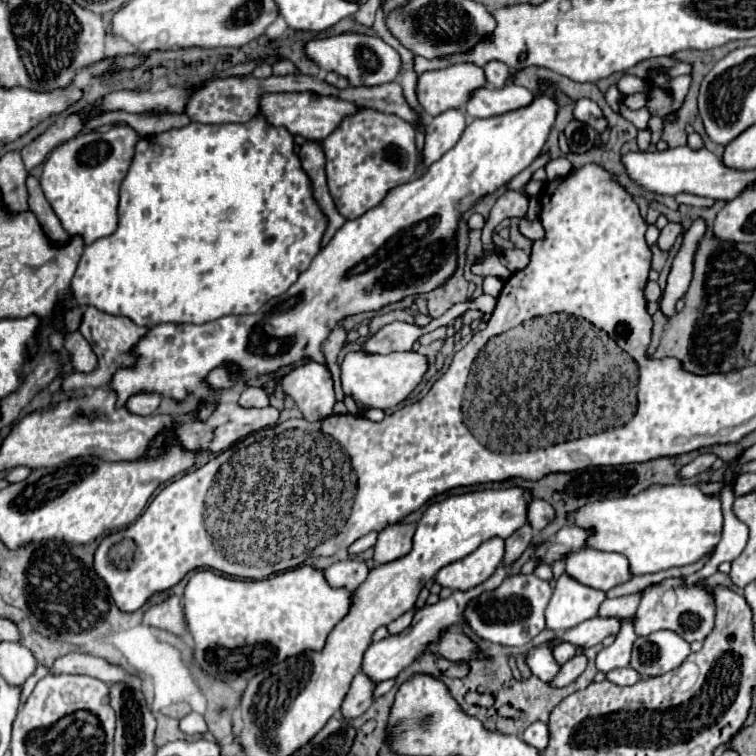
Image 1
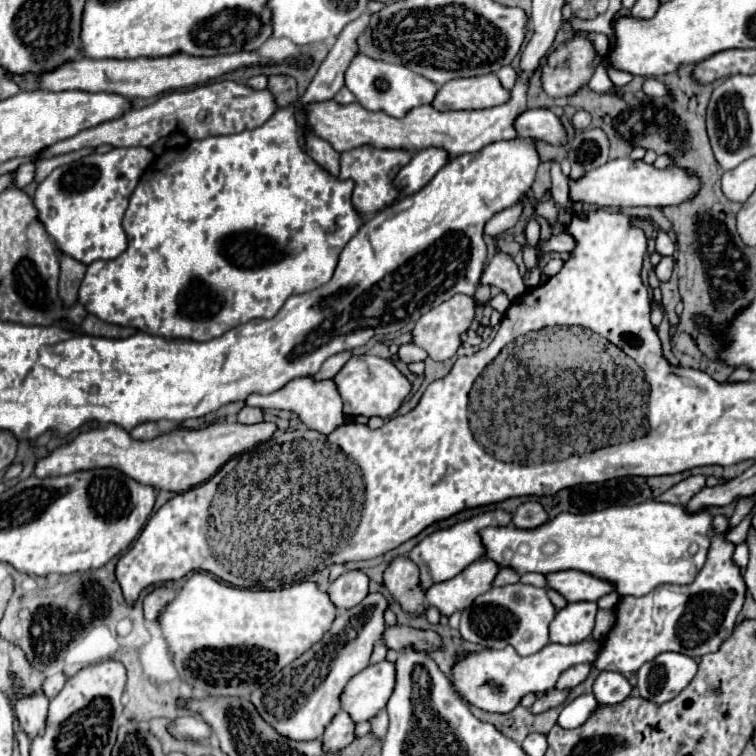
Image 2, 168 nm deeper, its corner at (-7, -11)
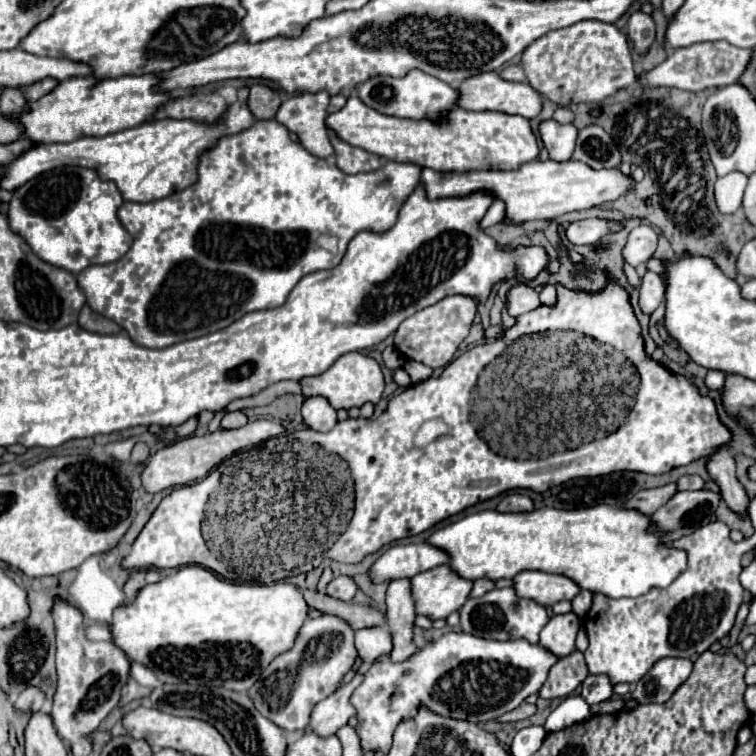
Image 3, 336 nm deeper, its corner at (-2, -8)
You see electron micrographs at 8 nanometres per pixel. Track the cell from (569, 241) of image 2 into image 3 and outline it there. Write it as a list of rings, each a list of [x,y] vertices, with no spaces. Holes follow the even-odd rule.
[[[584,219],[584,221],[574,221],[566,227],[566,239],[572,245],[592,245],[610,231],[618,231],[618,229],[620,229],[620,221]]]

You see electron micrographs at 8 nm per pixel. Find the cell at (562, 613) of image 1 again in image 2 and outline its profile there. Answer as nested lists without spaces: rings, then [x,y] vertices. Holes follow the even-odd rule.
[[[571,602],[559,610],[549,624],[549,640],[557,644],[577,644],[591,636],[595,626],[595,602]]]

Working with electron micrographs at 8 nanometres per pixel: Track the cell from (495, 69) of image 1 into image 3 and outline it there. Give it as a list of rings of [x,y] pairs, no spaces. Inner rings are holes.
[[[508,65],[508,67],[504,67],[502,73],[500,73],[500,77],[506,79],[506,81],[518,81],[518,83],[526,81],[526,75],[524,75],[524,71],[522,71],[520,65]]]

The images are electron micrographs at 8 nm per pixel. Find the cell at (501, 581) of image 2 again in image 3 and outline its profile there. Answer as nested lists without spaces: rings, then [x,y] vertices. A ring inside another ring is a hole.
[[[478,579],[478,581],[474,581],[474,589],[472,589],[472,597],[482,597],[484,593],[488,593],[488,591],[492,591],[494,589],[494,581],[490,581],[490,579]]]

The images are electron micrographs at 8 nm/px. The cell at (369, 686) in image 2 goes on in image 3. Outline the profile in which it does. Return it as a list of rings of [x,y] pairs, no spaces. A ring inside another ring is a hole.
[[[356,675],[350,683],[346,683],[344,687],[336,689],[330,697],[326,697],[324,701],[320,701],[314,707],[312,719],[308,729],[314,729],[320,735],[334,735],[340,727],[344,727],[348,723],[350,717],[356,715],[354,705],[350,703],[350,695],[354,693],[354,689],[364,681],[364,675]]]

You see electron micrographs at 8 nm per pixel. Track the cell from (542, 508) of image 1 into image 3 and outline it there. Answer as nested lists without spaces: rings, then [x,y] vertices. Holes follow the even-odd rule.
[[[510,493],[498,503],[500,513],[524,513],[530,509],[534,509],[532,499],[528,495],[520,495],[520,493]]]

